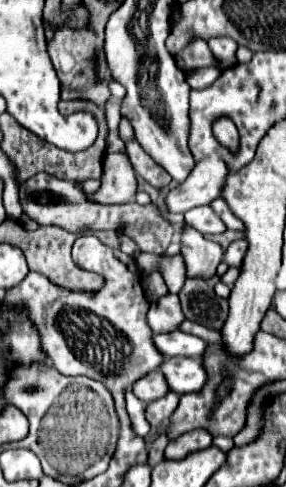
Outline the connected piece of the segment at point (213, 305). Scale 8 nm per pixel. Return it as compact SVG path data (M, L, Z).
M185 280L183 290L179 292L181 308L187 320L199 322L201 326L219 330L227 318L227 300L219 298L211 282L203 280Z

